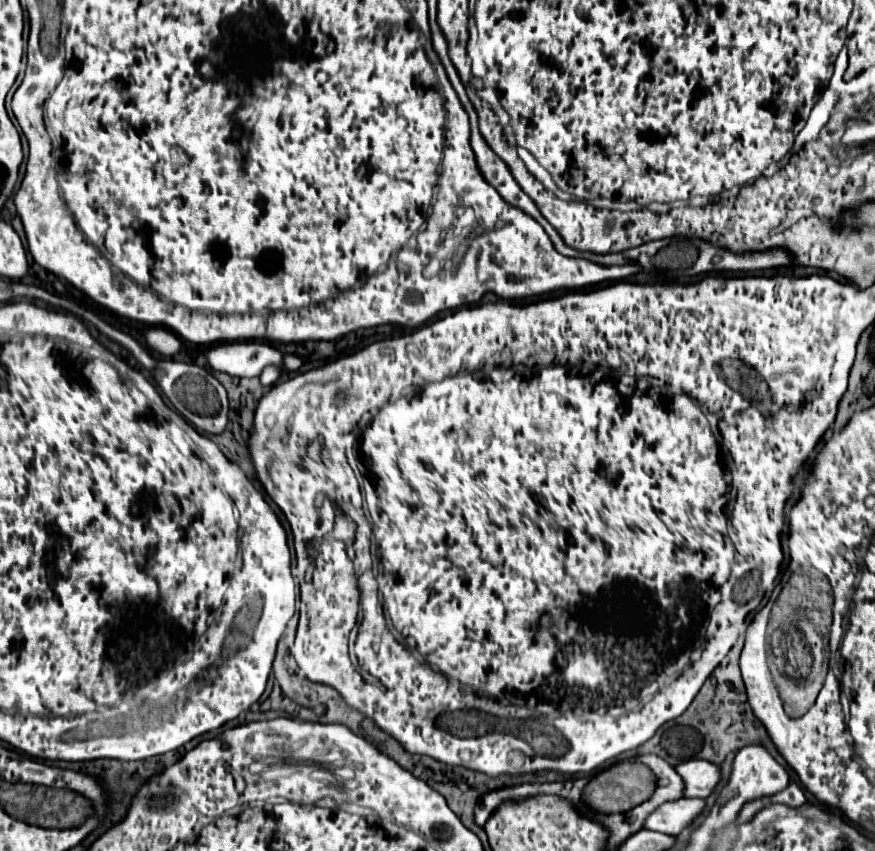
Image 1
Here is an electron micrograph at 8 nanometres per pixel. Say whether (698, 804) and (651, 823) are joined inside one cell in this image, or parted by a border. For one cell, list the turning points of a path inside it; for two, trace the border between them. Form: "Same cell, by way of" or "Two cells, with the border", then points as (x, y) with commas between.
Same cell, by way of (663, 827)

